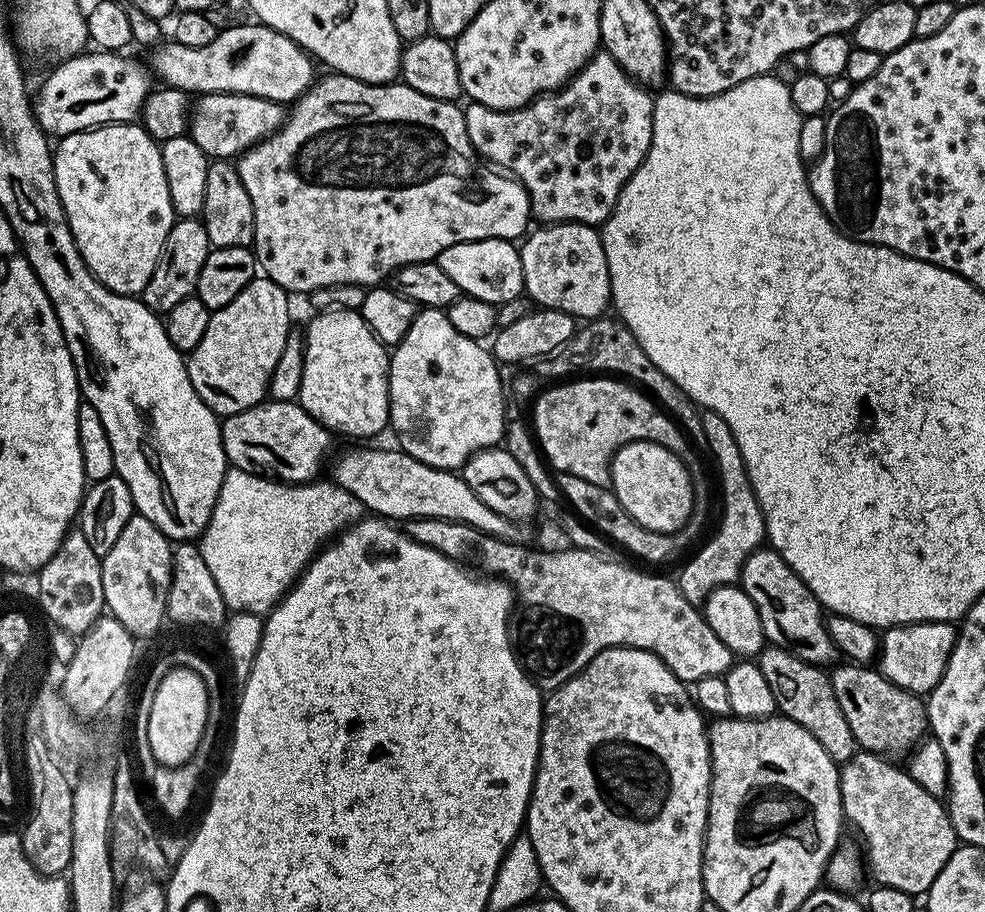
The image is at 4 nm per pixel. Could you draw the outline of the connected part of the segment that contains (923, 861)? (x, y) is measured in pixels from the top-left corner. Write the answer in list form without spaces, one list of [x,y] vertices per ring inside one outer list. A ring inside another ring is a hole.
[[[858,750],[840,768],[840,797],[844,800],[844,818],[849,825],[856,824],[864,839],[863,851],[866,853],[866,868],[876,875],[877,885],[894,886],[913,894],[927,893],[928,888],[938,878],[942,866],[950,862],[958,847],[958,837],[948,809],[937,797],[926,794],[914,778],[903,767],[895,768],[891,759],[874,752]]]

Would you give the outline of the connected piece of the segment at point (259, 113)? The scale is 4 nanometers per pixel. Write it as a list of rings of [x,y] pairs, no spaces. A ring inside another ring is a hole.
[[[206,92],[197,100],[200,101],[197,104],[195,101],[190,108],[187,135],[191,136],[194,142],[198,142],[198,146],[202,146],[207,156],[218,160],[231,161],[239,157],[263,140],[265,136],[277,132],[286,119],[285,105],[275,104],[272,100],[257,96],[239,96],[236,92]]]

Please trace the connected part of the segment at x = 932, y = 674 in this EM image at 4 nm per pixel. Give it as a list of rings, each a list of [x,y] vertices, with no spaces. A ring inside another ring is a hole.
[[[927,620],[921,624],[897,624],[883,633],[878,653],[878,670],[894,686],[907,692],[927,694],[938,686],[946,670],[946,662],[956,645],[955,623],[947,620]]]

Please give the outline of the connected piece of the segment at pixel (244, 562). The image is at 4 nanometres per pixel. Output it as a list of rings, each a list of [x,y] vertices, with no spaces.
[[[229,467],[228,473],[224,476],[224,481],[218,494],[218,502],[212,511],[210,522],[206,526],[204,535],[199,537],[198,547],[206,566],[210,566],[210,574],[214,574],[214,582],[218,582],[218,590],[222,594],[224,603],[229,609],[238,612],[253,612],[257,614],[267,614],[275,608],[276,603],[288,592],[288,589],[300,579],[301,572],[308,567],[312,557],[320,551],[321,547],[327,545],[337,534],[344,531],[345,528],[356,523],[365,515],[366,509],[350,490],[342,490],[342,486],[333,484],[331,479],[317,478],[306,484],[286,484],[283,480],[274,480],[267,476],[256,476],[252,472],[247,472],[241,468]]]

